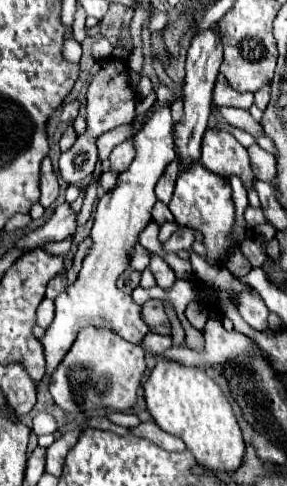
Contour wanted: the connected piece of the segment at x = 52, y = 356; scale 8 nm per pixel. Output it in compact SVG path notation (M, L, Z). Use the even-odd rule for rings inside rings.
M170 106L156 110L154 116L146 122L146 126L134 136L136 158L118 176L116 188L106 192L98 200L96 214L94 214L94 228L90 232L94 246L88 252L88 258L84 258L84 264L82 264L82 270L78 272L76 282L70 284L60 294L60 298L54 300L56 316L52 324L46 328L44 336L40 338L40 344L44 348L48 376L58 368L58 364L62 362L62 358L74 344L76 334L84 326L108 326L132 344L142 344L144 336L148 334L148 326L144 326L144 322L140 320L142 308L134 304L128 294L124 294L122 290L116 290L116 280L128 268L130 254L132 254L132 248L138 244L140 232L152 222L150 212L156 202L154 186L158 178L162 176L164 168L176 158L176 150L172 142L172 128L174 128L174 120L170 116Z

